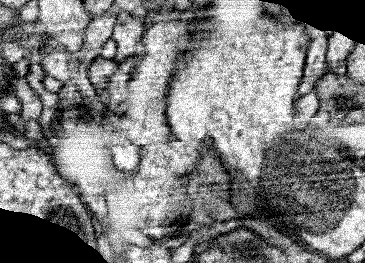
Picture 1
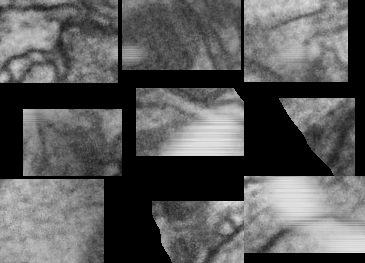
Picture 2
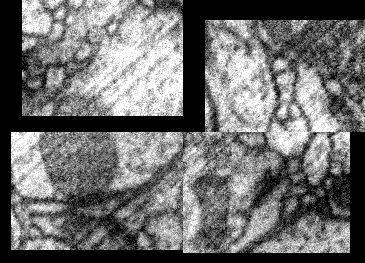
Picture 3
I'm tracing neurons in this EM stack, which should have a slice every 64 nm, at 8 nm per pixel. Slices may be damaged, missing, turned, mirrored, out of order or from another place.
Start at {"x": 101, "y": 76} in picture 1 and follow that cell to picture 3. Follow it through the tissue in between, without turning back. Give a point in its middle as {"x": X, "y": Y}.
{"x": 298, "y": 128}

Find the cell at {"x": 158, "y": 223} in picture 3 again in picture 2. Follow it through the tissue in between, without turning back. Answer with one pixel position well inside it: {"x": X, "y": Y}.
{"x": 289, "y": 39}

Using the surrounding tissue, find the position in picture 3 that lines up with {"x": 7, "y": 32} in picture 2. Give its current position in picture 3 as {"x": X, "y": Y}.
{"x": 335, "y": 131}

